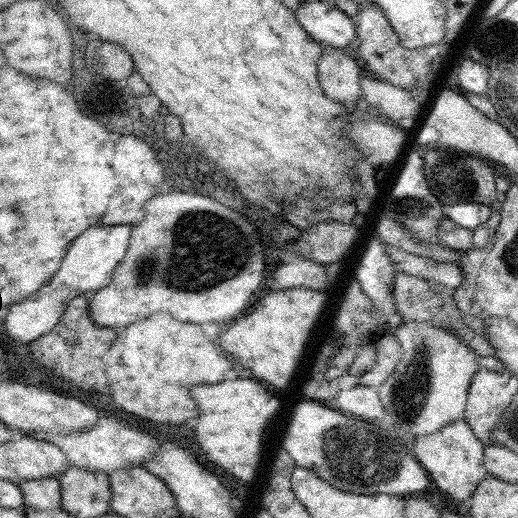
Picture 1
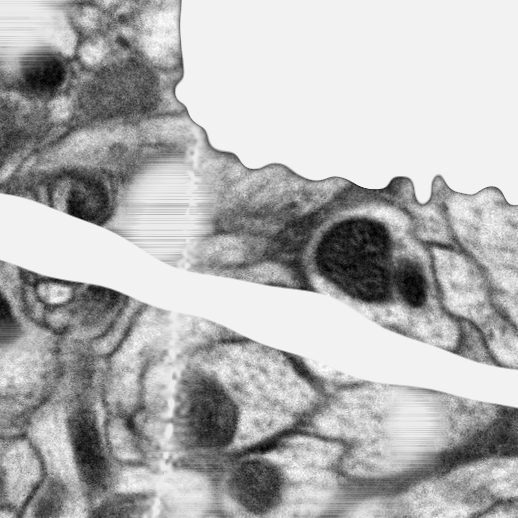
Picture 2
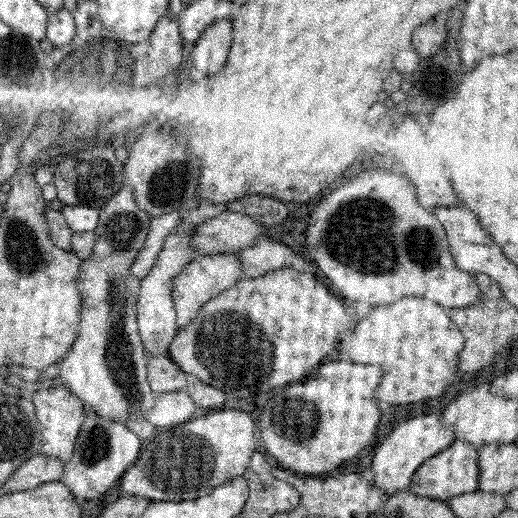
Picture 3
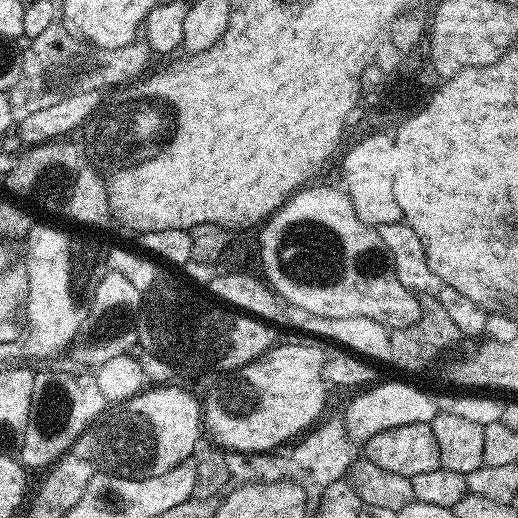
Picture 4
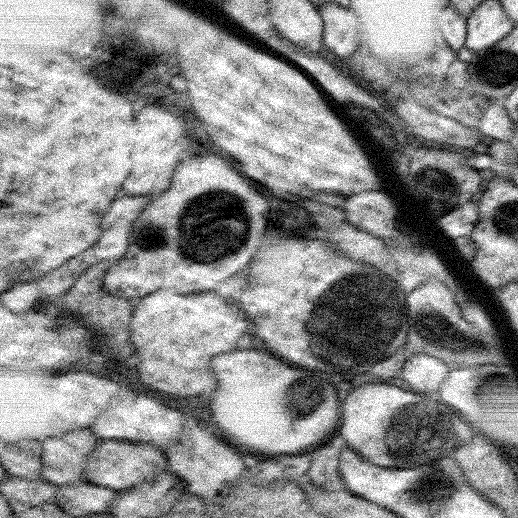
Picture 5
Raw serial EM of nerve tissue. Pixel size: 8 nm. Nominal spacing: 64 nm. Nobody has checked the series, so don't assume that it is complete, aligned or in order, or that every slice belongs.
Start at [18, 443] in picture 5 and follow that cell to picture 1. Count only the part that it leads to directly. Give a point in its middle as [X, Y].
[44, 493]

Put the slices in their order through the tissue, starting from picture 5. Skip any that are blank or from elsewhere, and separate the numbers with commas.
5, 4, 3, 2, 1

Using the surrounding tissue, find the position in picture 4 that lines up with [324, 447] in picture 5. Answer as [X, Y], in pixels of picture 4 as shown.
[215, 449]

